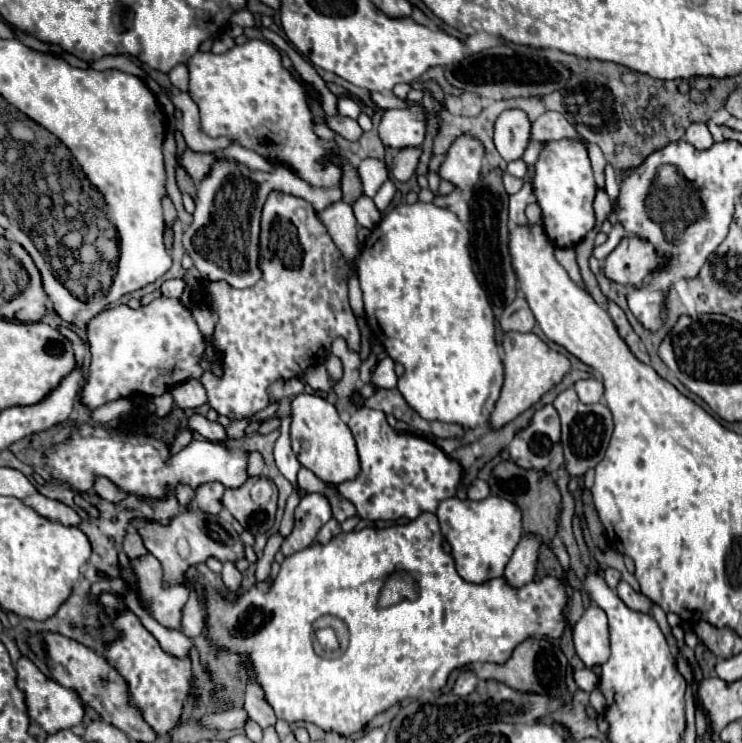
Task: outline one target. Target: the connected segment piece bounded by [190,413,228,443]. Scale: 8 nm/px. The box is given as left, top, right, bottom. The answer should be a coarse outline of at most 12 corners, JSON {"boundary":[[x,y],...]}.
{"boundary":[[202,415],[190,417],[190,427],[208,441],[226,441],[220,423]]}

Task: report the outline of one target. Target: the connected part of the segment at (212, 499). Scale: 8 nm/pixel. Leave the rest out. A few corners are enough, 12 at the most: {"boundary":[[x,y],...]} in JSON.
{"boundary":[[204,483],[196,503],[206,513],[220,513],[224,485]]}

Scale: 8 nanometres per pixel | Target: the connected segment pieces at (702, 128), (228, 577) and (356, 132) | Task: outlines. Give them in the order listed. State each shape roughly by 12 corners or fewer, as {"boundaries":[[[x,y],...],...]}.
{"boundaries":[[[692,123],[684,139],[696,149],[708,149],[714,141],[704,123]],[[232,561],[224,563],[222,579],[228,589],[240,587],[240,571]],[[324,117],[334,133],[348,141],[358,141],[362,129],[356,119]]]}

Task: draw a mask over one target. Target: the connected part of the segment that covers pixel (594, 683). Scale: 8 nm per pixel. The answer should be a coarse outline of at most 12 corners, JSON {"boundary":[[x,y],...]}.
{"boundary":[[576,669],[574,681],[584,691],[598,687],[592,669]]}

